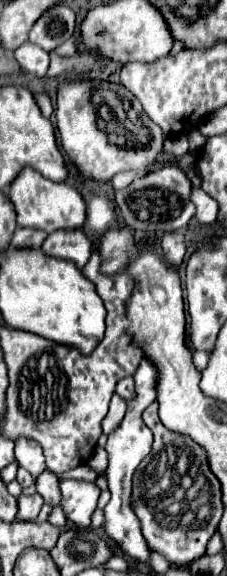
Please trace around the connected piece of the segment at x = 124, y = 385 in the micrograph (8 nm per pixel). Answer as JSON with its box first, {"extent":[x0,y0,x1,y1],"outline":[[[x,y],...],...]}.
{"extent":[117,378,135,400],"outline":[[[123,378],[123,380],[119,380],[119,384],[117,384],[117,394],[119,394],[123,400],[133,400],[133,396],[135,396],[135,382],[133,382],[133,378]]]}

